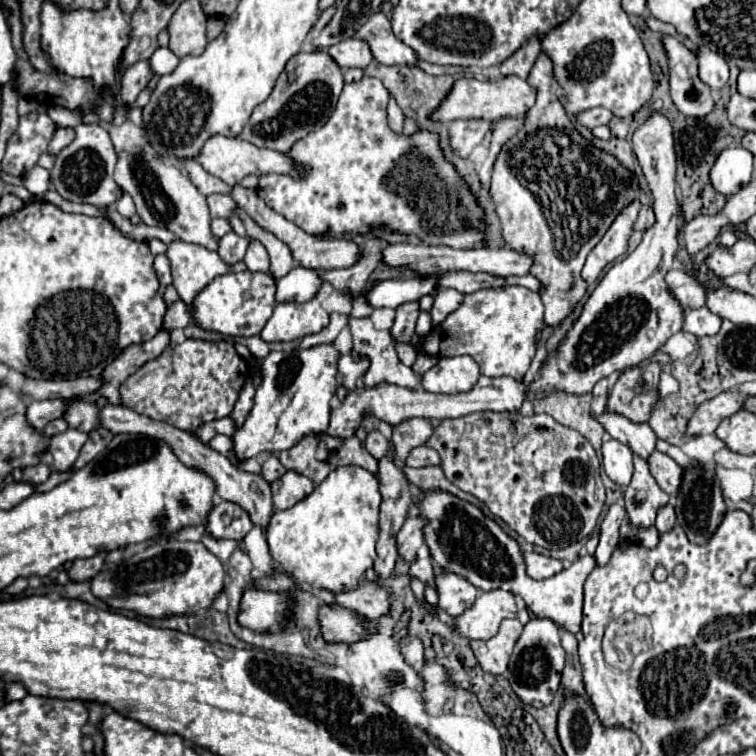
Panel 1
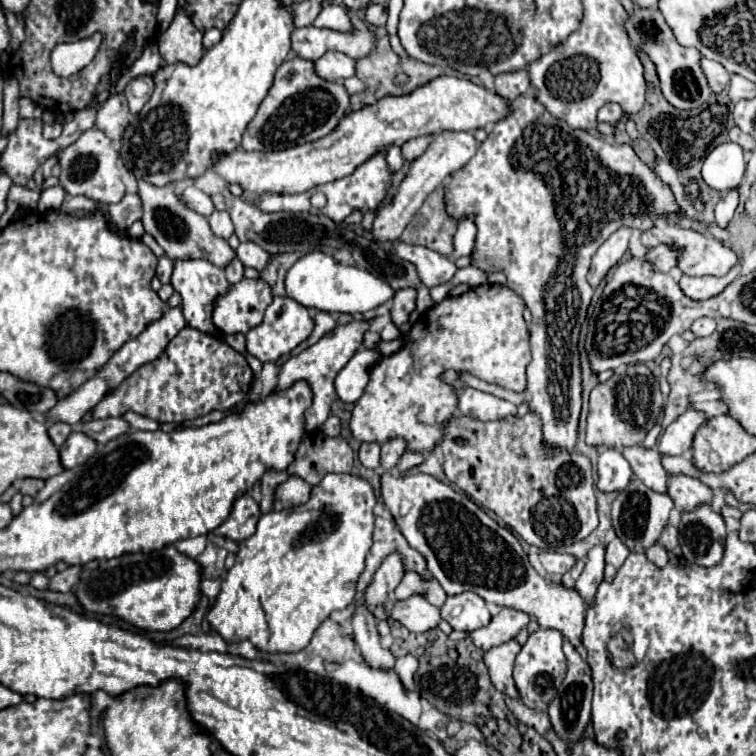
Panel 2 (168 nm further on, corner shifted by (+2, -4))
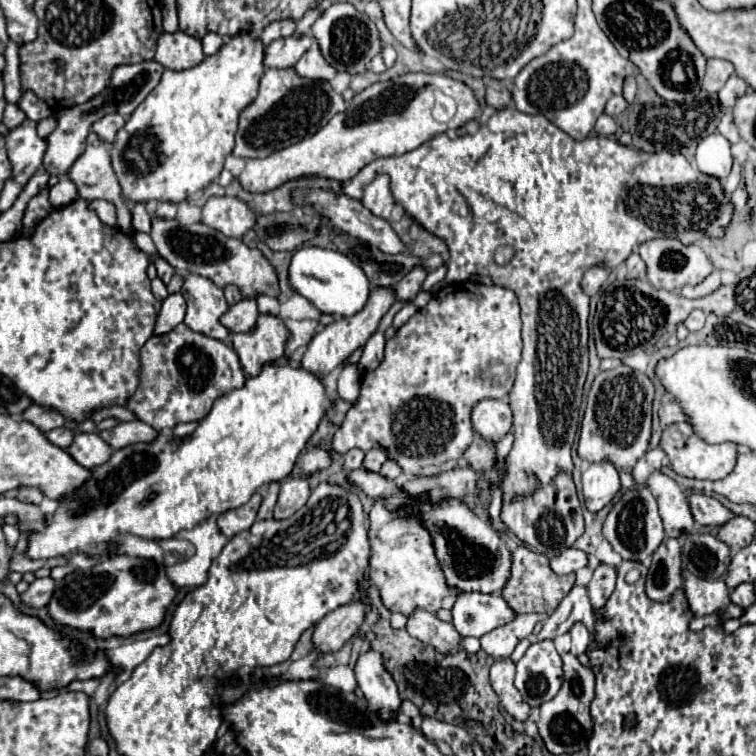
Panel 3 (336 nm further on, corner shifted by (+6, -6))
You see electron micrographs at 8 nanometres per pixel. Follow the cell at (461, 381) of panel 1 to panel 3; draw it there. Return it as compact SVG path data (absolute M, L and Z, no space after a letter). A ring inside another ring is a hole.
M482 399L472 407L472 425L488 441L500 441L512 429L512 411L502 399Z

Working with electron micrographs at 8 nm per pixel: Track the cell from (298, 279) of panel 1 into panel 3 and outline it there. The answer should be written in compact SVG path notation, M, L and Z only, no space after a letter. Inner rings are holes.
M302 247L294 253L288 271L288 283L316 309L320 309L322 313L330 313L334 317L350 317L362 311L372 291L368 277L356 263L352 263L346 255L338 251L322 247Z

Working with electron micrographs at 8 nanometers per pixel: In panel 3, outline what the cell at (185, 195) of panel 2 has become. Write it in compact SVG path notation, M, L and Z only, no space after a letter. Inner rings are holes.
M170 201L158 203L158 207L156 207L156 215L164 217L164 219L174 219L176 211L178 211L178 203L170 203Z

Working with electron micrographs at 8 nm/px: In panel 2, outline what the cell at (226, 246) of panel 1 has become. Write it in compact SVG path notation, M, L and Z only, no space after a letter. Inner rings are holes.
M234 259L228 267L226 267L226 277L228 277L228 283L234 285L234 283L240 283L244 279L244 265L240 263L240 259Z

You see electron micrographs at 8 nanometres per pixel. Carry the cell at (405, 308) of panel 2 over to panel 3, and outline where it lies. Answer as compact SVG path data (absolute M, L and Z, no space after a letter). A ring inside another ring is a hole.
M422 267L412 269L412 271L396 285L396 289L394 289L396 299L398 299L398 301L412 301L412 299L418 295L418 291L422 289L424 279L426 279L426 271L424 271Z

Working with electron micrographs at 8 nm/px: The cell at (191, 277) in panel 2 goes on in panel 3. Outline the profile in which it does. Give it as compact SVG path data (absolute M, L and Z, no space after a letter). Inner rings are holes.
M186 273L182 283L182 295L186 299L186 319L184 323L202 335L224 341L230 331L220 325L220 315L228 309L224 291L208 277Z

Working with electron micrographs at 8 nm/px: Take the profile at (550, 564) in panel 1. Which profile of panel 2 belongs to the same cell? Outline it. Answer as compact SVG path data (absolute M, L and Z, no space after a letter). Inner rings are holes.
M548 551L548 553L542 553L540 555L540 563L544 567L544 571L548 575L564 575L568 569L572 569L572 565L576 563L576 557L574 555L568 555L568 553L554 553L554 551Z

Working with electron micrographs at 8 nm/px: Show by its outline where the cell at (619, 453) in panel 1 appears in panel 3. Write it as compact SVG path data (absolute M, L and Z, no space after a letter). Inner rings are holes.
M602 459L582 473L582 493L590 511L600 511L620 491L620 475L614 463Z

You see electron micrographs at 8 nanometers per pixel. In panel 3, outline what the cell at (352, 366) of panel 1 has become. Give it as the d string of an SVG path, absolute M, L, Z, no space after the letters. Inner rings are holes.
M346 363L340 377L338 377L338 397L342 401L354 403L360 391L360 371L358 365L354 363Z

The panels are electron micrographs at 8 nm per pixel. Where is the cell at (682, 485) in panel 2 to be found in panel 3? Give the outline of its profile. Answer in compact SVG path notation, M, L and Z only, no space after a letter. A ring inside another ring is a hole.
M690 493L688 505L698 525L724 525L728 519L734 517L734 513L728 511L718 499L702 493Z

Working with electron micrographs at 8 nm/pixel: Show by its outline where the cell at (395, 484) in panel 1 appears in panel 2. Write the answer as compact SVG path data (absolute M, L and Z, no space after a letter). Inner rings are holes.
M358 605L352 615L352 627L354 627L354 641L360 647L360 653L368 667L390 671L394 669L394 655L380 645L380 635L376 631L376 619L374 615L364 607Z

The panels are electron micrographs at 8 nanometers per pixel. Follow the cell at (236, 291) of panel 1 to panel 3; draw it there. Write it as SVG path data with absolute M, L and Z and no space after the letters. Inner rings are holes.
M240 299L234 303L222 317L220 323L230 331L230 333L244 333L250 331L256 325L258 319L258 307L256 299Z

